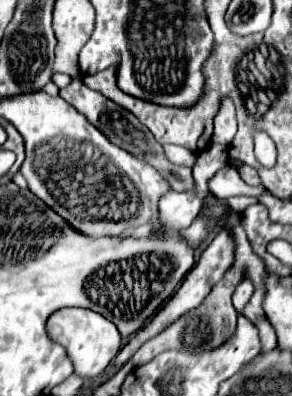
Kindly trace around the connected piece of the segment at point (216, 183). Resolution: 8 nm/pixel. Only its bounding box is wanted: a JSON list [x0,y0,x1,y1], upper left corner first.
[209,166,267,200]

